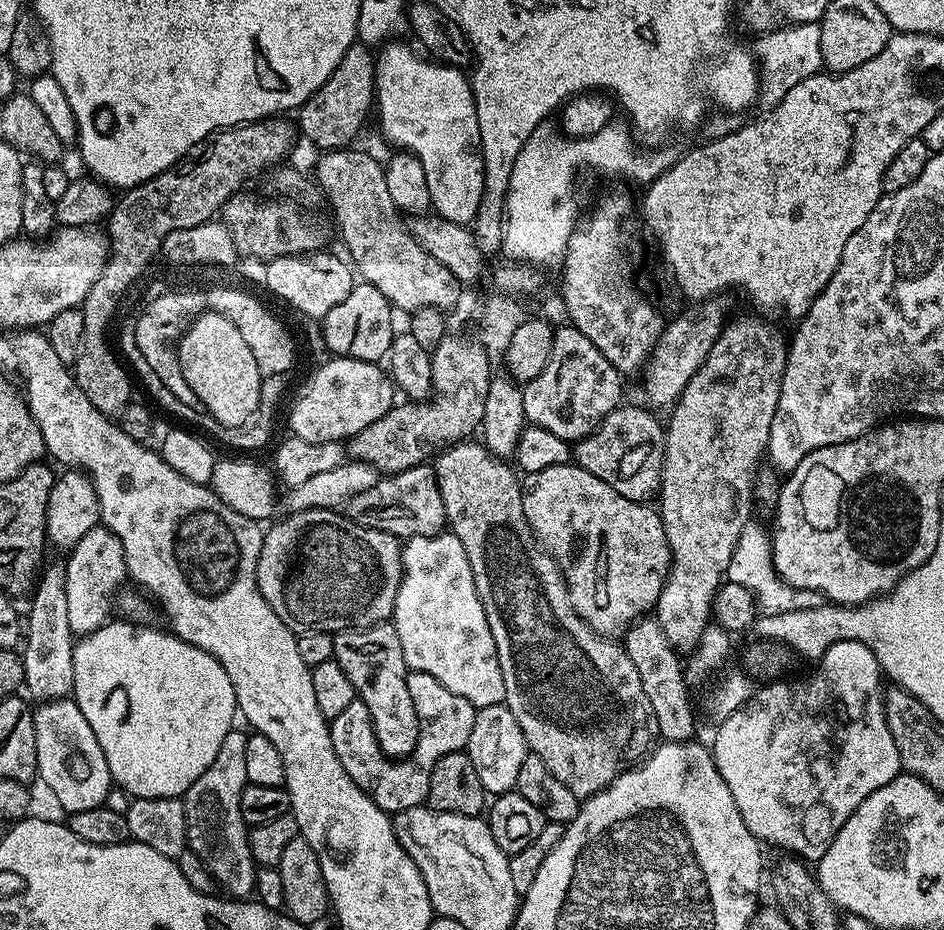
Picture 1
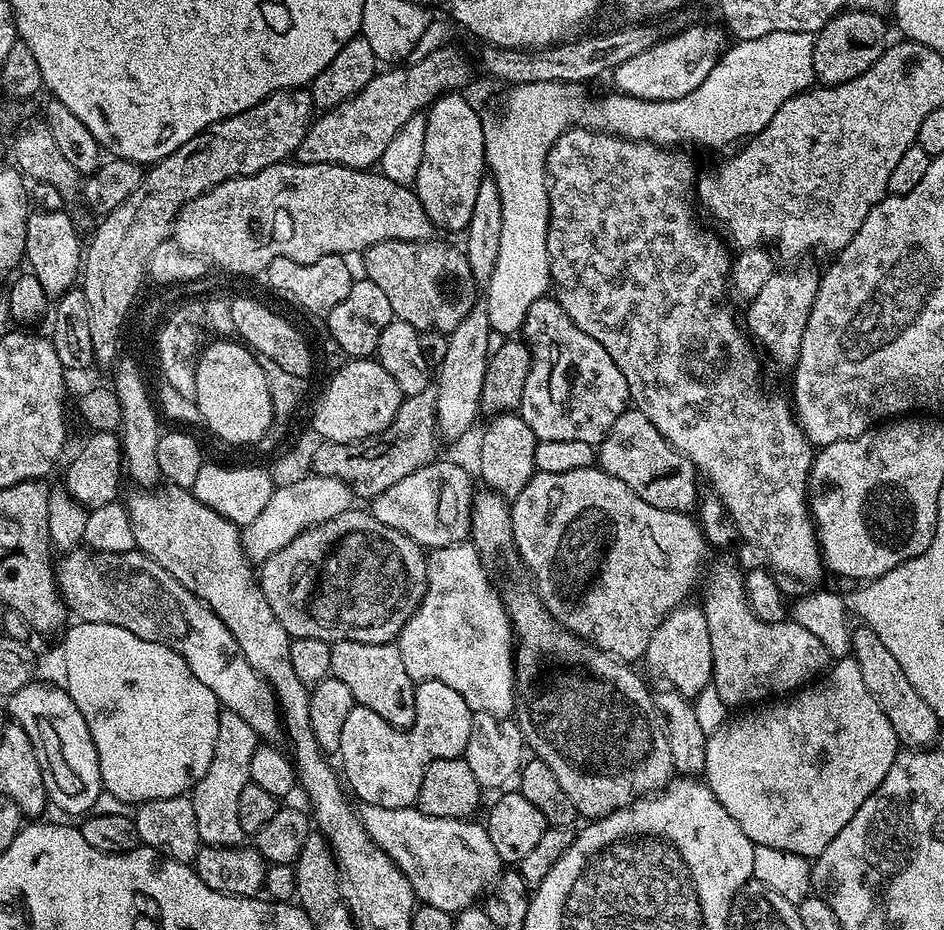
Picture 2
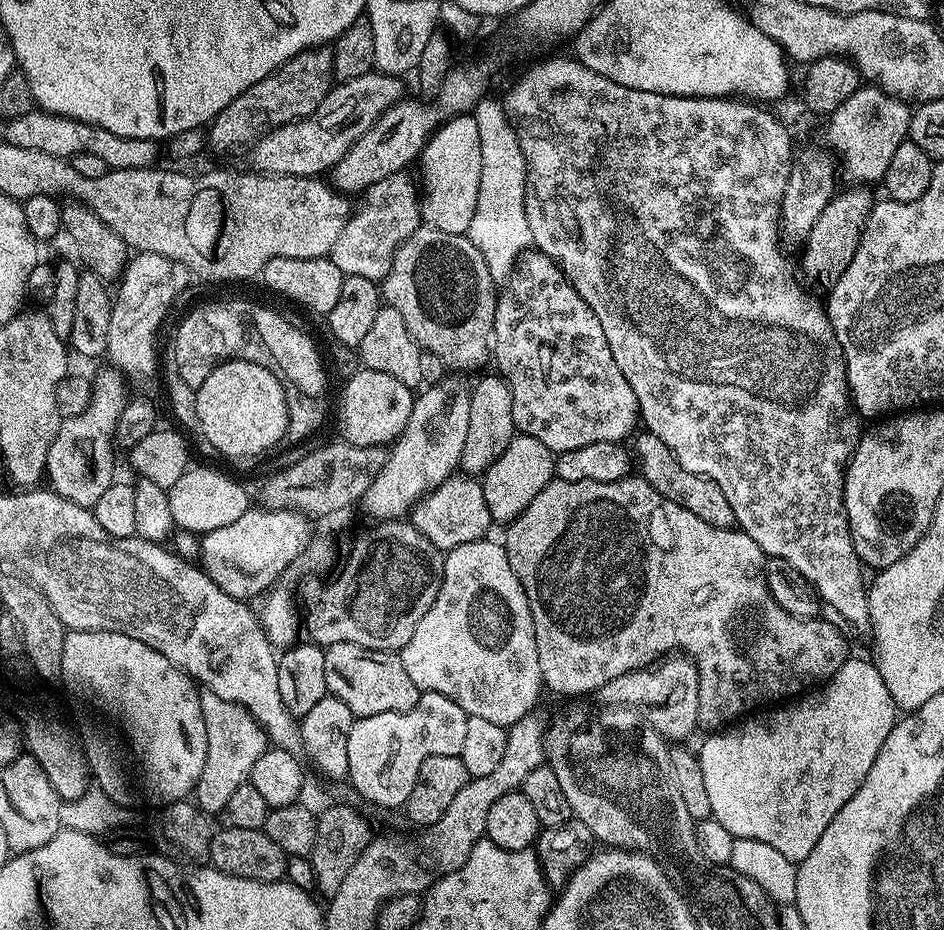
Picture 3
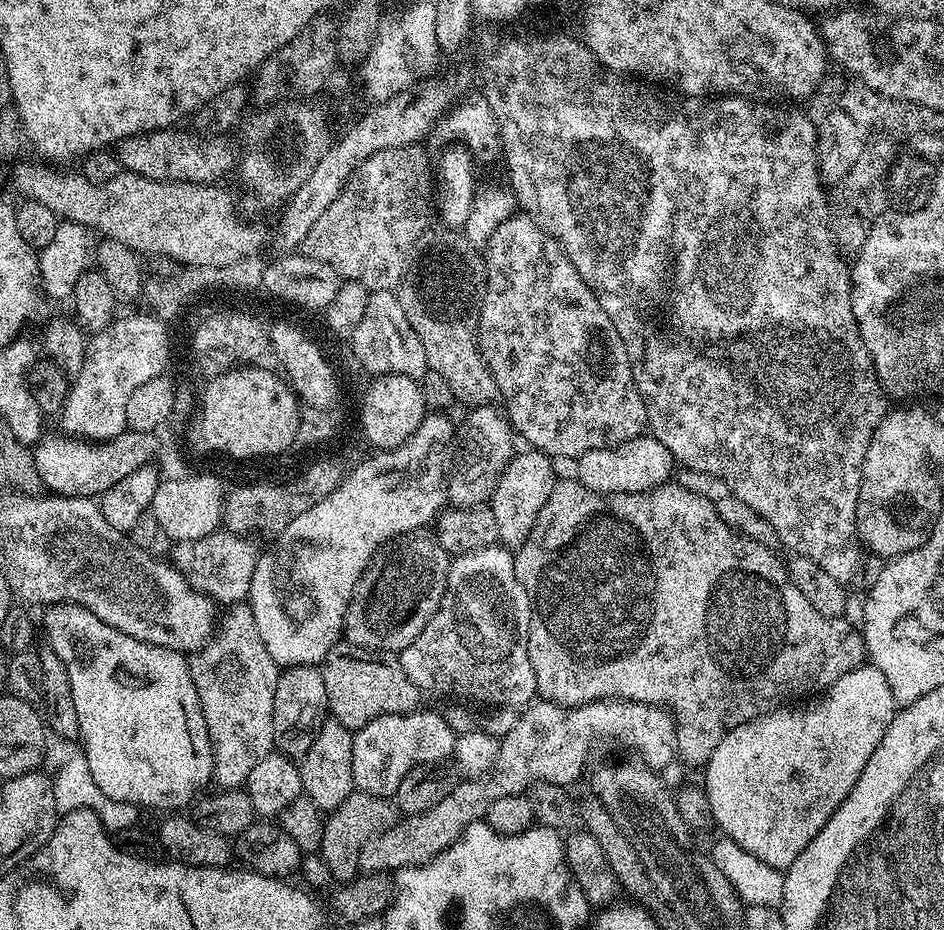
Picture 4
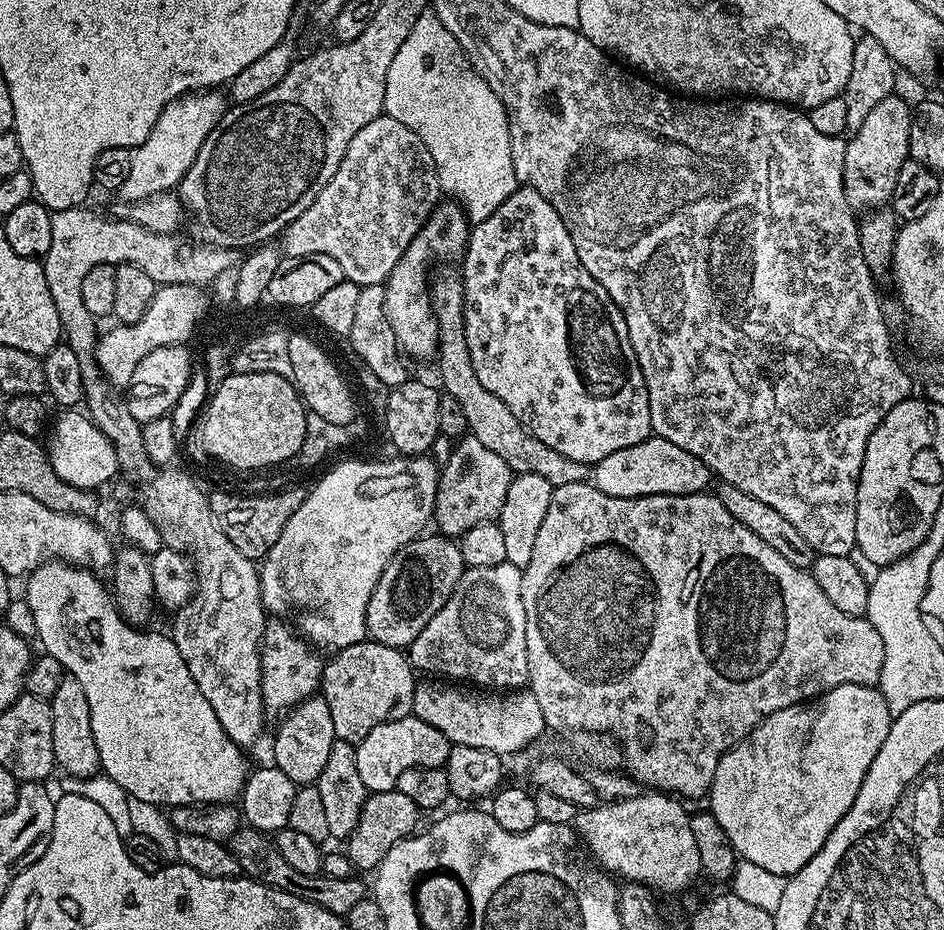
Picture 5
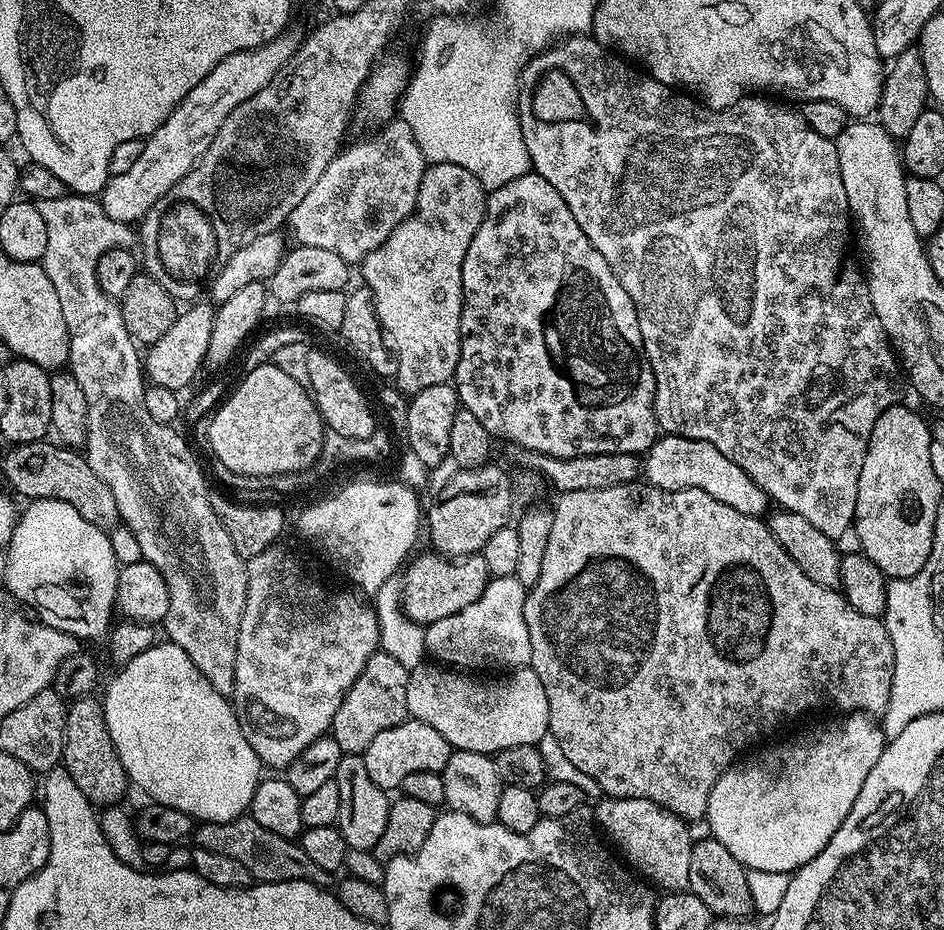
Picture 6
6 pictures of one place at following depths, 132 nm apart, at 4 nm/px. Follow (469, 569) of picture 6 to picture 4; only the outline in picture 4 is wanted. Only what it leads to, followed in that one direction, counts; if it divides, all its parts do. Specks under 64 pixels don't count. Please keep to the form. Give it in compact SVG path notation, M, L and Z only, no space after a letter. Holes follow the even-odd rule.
M409 534L383 544L369 562L348 604L343 639L359 648L389 654L398 654L410 646L442 602L449 563L447 550L432 534Z

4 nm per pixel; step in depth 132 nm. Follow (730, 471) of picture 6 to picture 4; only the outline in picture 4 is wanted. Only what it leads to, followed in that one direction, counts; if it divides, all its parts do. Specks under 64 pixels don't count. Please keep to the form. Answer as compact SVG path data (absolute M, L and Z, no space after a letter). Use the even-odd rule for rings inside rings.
M651 434L630 438L630 442L622 442L606 450L590 450L579 456L575 464L575 479L579 480L582 486L607 496L645 492L667 484L673 479L672 468L677 467L670 450L666 450L666 446L662 446L662 442L658 442L658 438Z

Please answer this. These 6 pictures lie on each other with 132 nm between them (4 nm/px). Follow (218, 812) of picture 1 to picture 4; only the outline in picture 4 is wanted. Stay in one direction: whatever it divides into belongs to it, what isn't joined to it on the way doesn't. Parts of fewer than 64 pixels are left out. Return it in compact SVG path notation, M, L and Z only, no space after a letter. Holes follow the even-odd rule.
M241 602L227 612L228 621L188 661L212 743L212 780L220 790L244 788L250 770L275 749L274 689L282 671L258 634L251 606Z

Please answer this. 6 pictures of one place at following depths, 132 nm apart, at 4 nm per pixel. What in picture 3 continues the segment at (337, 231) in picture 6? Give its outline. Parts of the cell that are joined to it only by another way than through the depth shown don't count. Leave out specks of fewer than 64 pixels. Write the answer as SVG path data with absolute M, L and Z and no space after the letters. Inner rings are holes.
M407 173L391 175L382 182L374 183L363 193L360 206L349 215L342 234L329 252L329 259L345 276L370 278L382 282L393 265L397 246L421 227L419 189L407 177Z

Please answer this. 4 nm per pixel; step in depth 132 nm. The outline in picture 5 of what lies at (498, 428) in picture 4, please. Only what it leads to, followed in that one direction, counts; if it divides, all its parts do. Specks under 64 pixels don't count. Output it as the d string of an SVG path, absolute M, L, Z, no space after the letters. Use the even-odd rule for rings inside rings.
M465 435L455 445L440 474L434 513L434 524L440 527L437 528L439 535L459 538L466 534L466 530L474 530L474 526L493 523L506 502L506 490L510 490L513 475L510 466L506 466L498 454L482 446L478 438Z

